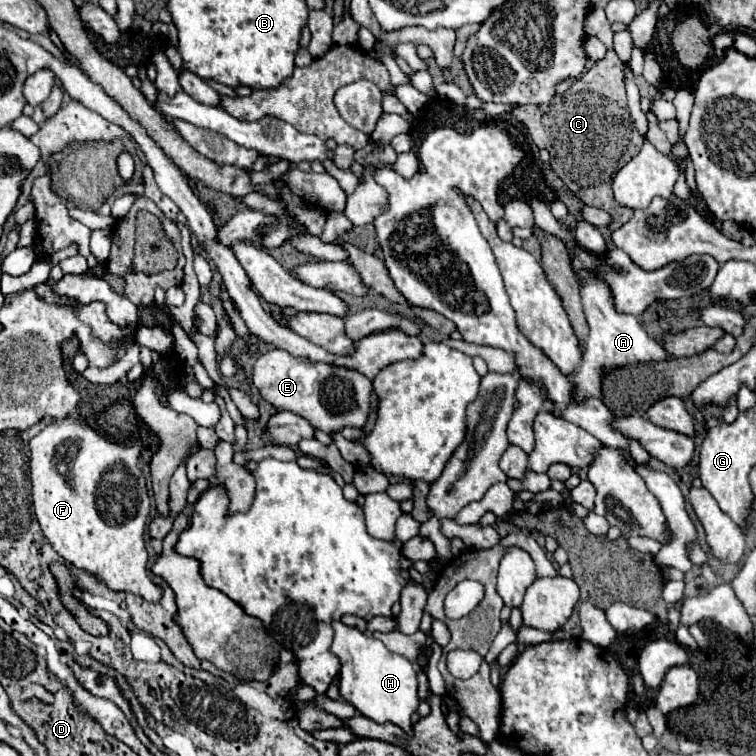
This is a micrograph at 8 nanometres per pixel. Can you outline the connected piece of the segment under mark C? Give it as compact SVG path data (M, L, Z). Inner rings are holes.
M608 50L564 96L554 96L550 104L516 106L512 114L528 128L534 144L550 152L550 166L562 182L584 204L602 208L614 216L610 230L620 228L632 216L632 210L620 206L610 192L616 172L642 148L642 136L632 124L626 106L622 64L614 50Z

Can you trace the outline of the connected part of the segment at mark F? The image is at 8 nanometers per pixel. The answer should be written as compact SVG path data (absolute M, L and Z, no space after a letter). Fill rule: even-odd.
M82 416L66 418L60 424L46 426L40 434L30 440L30 476L34 510L40 528L54 550L72 566L96 574L112 590L126 590L142 596L148 602L162 598L162 588L148 576L146 562L148 550L144 542L144 528L150 514L150 498L146 490L144 472L138 466L142 442L138 438L126 442L114 442L104 434L98 434ZM66 464L68 474L60 474L58 466Z

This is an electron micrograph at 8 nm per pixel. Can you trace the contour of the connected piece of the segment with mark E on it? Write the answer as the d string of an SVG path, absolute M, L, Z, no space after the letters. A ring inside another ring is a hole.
M270 350L258 356L252 376L260 394L278 410L290 410L306 418L316 430L338 432L346 426L362 428L372 410L372 380L358 370L294 358L286 350Z

